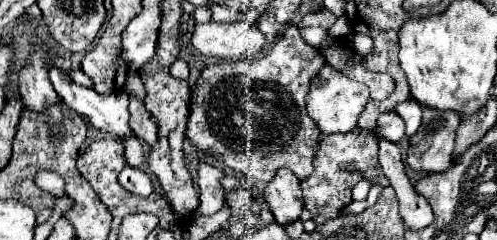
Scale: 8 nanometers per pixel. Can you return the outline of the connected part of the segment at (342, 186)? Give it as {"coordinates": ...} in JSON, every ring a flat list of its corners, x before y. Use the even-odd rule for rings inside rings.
{"coordinates":[[351,130,345,134,323,136,315,148,313,172,301,180,305,208,311,212,315,224,323,224,343,210,351,202,351,188,361,180,361,172,377,166,379,138,369,130]]}

